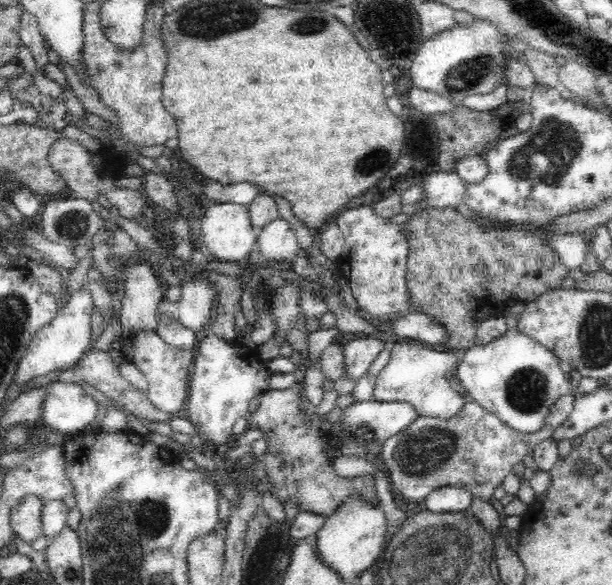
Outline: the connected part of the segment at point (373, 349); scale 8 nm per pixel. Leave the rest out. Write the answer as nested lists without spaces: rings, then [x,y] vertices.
[[[379,336],[356,338],[344,344],[345,376],[360,380],[384,348],[385,342]]]

